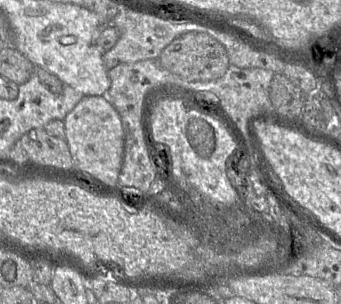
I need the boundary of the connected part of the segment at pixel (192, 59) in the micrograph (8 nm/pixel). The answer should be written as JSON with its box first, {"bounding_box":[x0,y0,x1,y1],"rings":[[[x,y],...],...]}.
{"bounding_box":[159,32,229,81],"rings":[[[187,32],[160,53],[159,65],[187,81],[210,81],[225,74],[229,58],[222,44],[203,32]]]}

